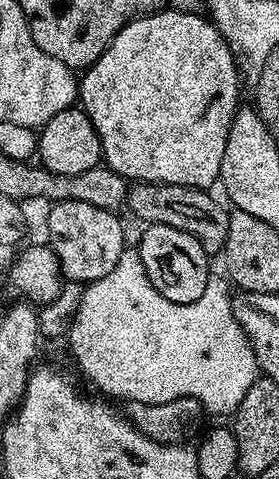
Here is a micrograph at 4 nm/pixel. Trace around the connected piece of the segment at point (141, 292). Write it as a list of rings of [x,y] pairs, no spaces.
[[[126,248],[122,256],[118,256],[118,264],[114,264],[111,272],[106,272],[102,280],[94,280],[83,287],[66,342],[72,349],[77,368],[102,393],[109,394],[104,395],[109,399],[120,397],[128,402],[163,404],[178,397],[192,397],[201,403],[209,415],[232,416],[242,404],[242,396],[250,392],[258,377],[254,348],[232,311],[233,297],[229,279],[212,276],[206,284],[206,292],[202,292],[198,300],[190,304],[174,304],[166,300],[166,296],[162,296],[154,284],[150,284],[139,249]]]

